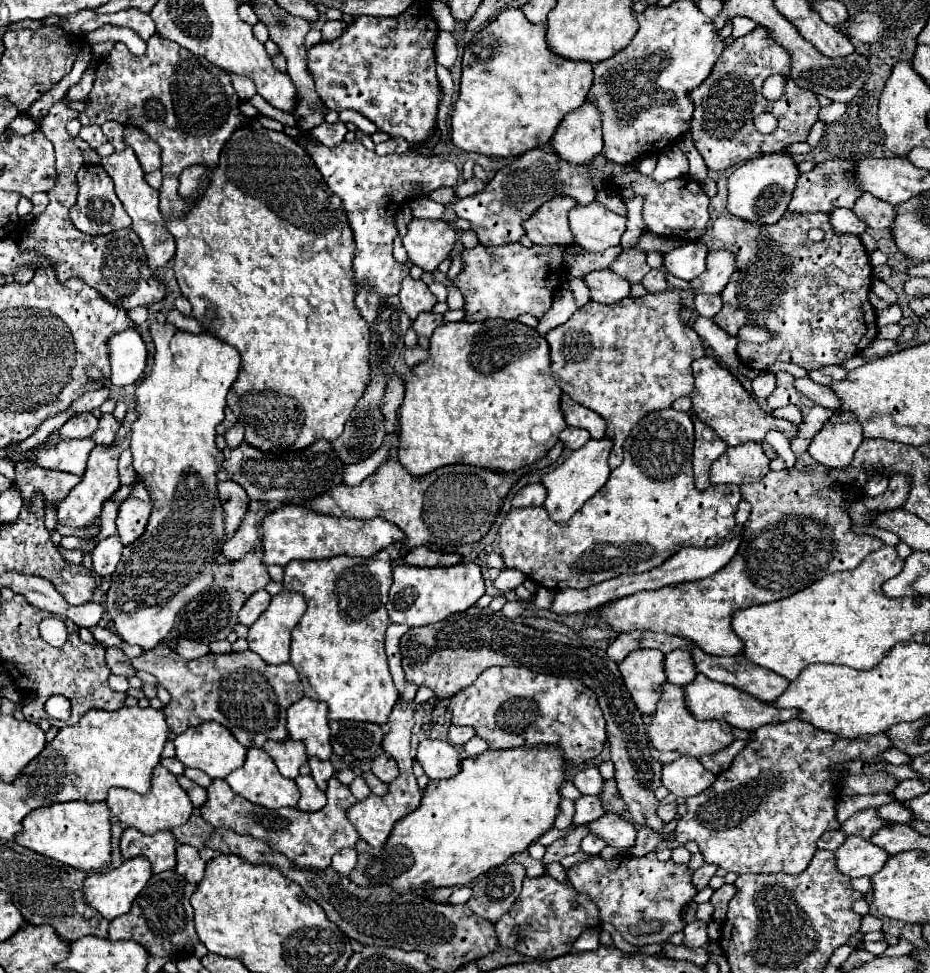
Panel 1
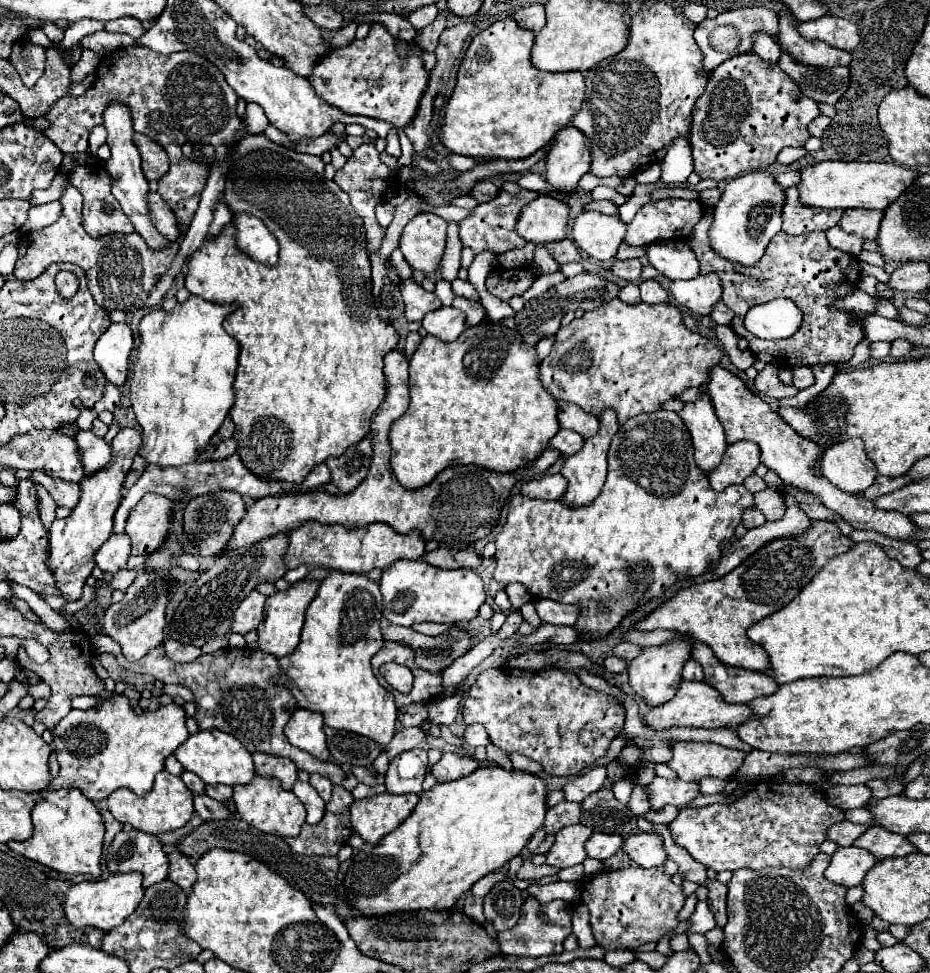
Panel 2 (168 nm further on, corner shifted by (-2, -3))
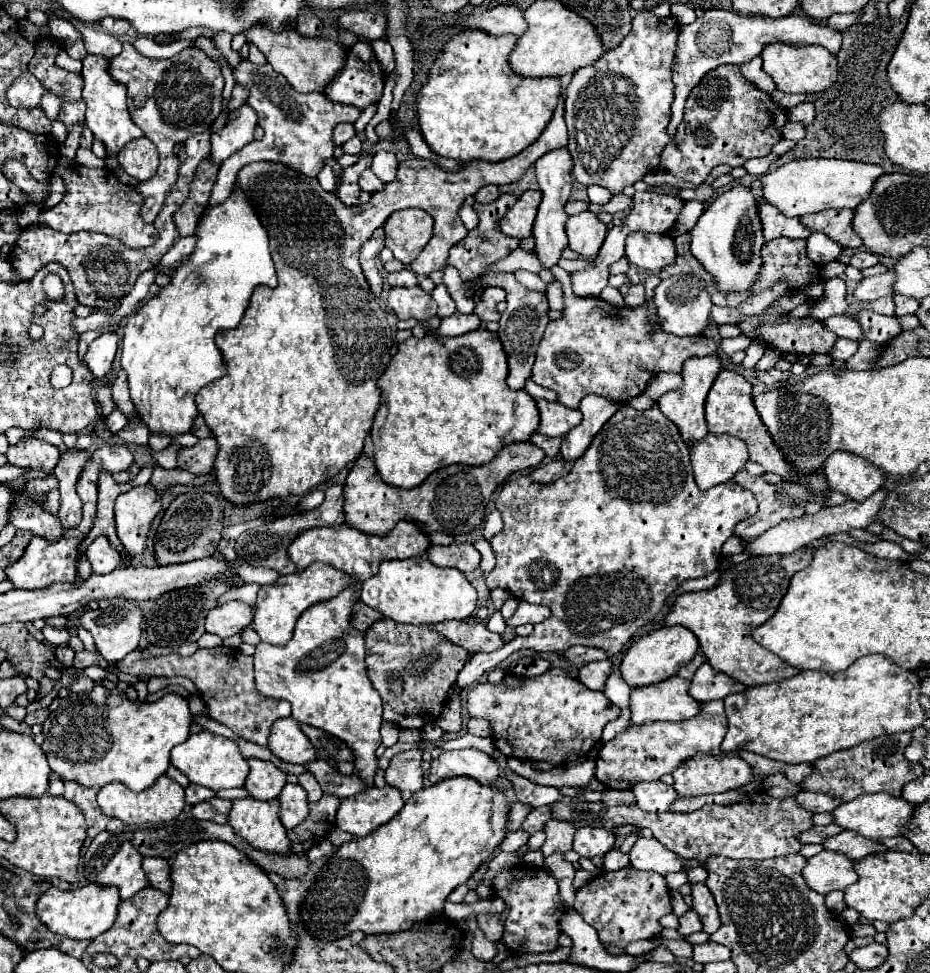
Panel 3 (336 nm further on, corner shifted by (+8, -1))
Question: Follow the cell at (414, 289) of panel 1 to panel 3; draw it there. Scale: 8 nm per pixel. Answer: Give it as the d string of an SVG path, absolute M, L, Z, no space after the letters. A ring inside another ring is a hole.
M419 286L413 288L391 288L389 306L397 314L399 320L429 320L437 316L437 304L431 298L431 294L423 292Z

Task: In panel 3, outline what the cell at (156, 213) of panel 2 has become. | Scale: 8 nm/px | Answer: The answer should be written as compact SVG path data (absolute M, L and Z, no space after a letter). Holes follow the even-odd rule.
M69 164L59 166L57 174L61 176L67 192L55 208L41 212L41 224L47 224L65 234L81 230L101 232L121 240L131 248L145 248L159 240L155 224L145 224L145 220L141 220L141 194L135 188L121 184L109 168L85 168L79 164Z

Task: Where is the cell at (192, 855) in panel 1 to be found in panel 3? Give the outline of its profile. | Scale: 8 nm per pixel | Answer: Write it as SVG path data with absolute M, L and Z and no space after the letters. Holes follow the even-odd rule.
M143 858L143 868L149 876L149 884L161 892L171 890L171 864L161 858Z

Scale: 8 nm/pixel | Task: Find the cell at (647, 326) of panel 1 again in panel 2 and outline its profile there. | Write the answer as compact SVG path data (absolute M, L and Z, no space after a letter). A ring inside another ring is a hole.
M619 298L599 306L593 312L585 312L569 326L561 326L551 354L541 364L541 384L557 400L567 400L581 406L585 412L599 416L603 410L613 408L619 424L641 412L655 412L671 398L679 398L691 386L703 386L709 380L709 372L723 358L721 346L699 332L689 330L683 324L683 308L675 304L625 304Z

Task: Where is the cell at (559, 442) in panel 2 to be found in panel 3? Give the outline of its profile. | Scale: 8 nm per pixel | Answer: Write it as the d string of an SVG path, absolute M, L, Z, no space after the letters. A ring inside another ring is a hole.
M535 432L533 436L531 436L531 442L535 444L535 446L539 446L547 456L551 456L551 458L557 458L559 456L559 448L561 448L561 444L563 444L563 436L559 436L559 438L549 438L549 436L541 436L539 432Z

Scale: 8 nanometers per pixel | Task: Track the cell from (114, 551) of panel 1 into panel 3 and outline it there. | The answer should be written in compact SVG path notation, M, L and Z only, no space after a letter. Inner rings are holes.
M105 536L95 538L85 550L85 556L91 562L95 574L109 574L123 562L121 554L113 548L113 544L109 544Z

